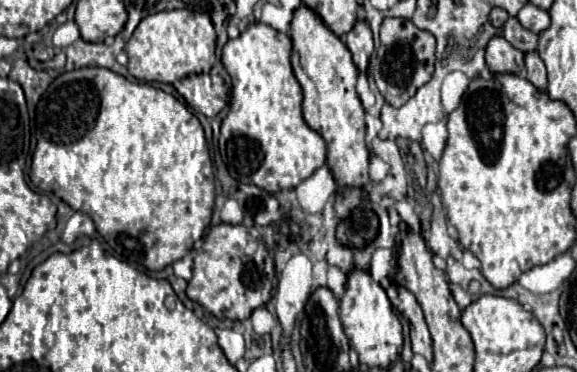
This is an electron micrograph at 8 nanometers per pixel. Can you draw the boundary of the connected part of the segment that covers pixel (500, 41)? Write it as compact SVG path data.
M496 36L486 48L486 66L492 74L522 74L524 52L516 50L504 38Z

